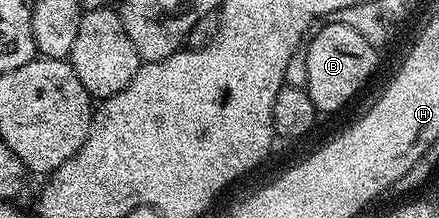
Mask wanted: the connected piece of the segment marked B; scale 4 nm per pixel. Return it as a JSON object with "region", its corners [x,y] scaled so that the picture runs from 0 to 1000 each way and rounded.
{"region":[[[800,115],[724,119],[720,142],[702,183],[704,216],[699,197],[692,220],[695,399],[724,514],[768,509],[847,353],[863,234],[827,170],[818,170]]]}

